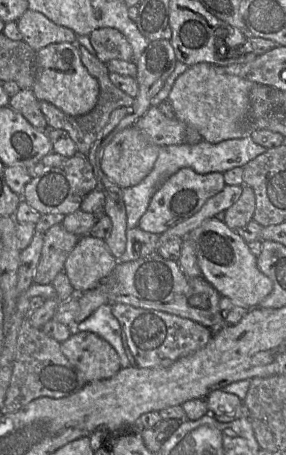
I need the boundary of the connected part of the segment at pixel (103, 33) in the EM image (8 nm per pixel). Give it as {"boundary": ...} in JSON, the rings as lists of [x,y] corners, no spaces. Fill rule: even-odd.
{"boundary":[[[104,27],[95,29],[88,37],[95,50],[96,58],[103,63],[113,59],[131,61],[133,58],[130,43],[126,37],[115,28]]]}

